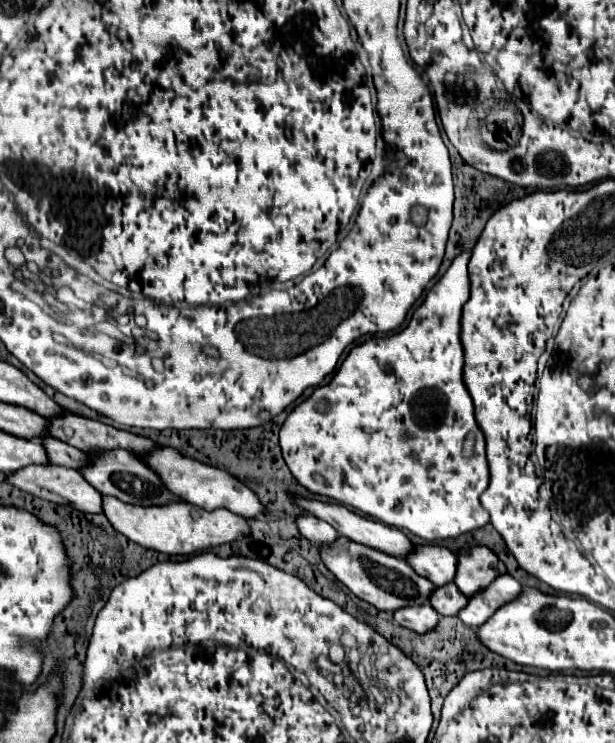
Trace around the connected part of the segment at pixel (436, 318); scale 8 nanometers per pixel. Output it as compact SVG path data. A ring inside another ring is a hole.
M464 251L452 261L450 269L438 279L438 283L428 291L424 303L414 311L406 329L402 329L396 335L384 337L384 339L372 337L366 343L354 347L350 351L350 355L346 357L346 361L342 363L342 367L338 369L332 383L318 387L316 393L312 393L306 401L302 401L296 409L292 409L292 413L286 417L284 425L280 427L280 447L282 447L284 461L288 463L288 469L298 479L298 483L302 483L308 491L312 491L316 495L330 497L332 501L342 503L346 507L352 507L356 511L368 513L370 517L378 519L384 525L408 529L426 541L456 537L460 533L478 529L478 527L488 523L488 511L484 511L484 507L480 505L480 499L478 499L484 493L484 489L488 487L488 463L486 463L486 453L484 453L484 435L482 435L482 431L474 419L474 405L472 405L472 399L470 399L468 389L466 389L464 379L462 379L464 351L462 351L462 343L460 343L460 313L462 313L462 305L470 297L470 279L468 279L468 271L466 271L468 259L470 259L470 251ZM470 433L474 433L474 441L476 441L474 457L464 459L462 457L462 445Z

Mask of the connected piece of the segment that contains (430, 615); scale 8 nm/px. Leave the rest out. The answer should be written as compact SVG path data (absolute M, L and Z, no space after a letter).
M414 605L414 607L400 607L394 611L394 623L412 629L416 633L426 633L436 625L440 615L432 609L432 605Z

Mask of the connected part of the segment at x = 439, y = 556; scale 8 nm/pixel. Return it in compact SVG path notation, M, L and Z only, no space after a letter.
M416 545L406 553L406 563L436 587L450 583L456 573L456 555L442 545Z

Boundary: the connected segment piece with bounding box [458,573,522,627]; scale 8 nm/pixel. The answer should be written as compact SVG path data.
M508 573L498 575L488 587L480 589L476 595L472 595L468 599L468 605L464 609L460 609L458 619L462 623L466 623L468 627L478 627L490 615L494 615L494 611L496 611L496 607L500 607L500 603L508 603L508 599L512 599L512 595L518 595L520 587L522 585L516 579L512 579L512 575L508 575Z

